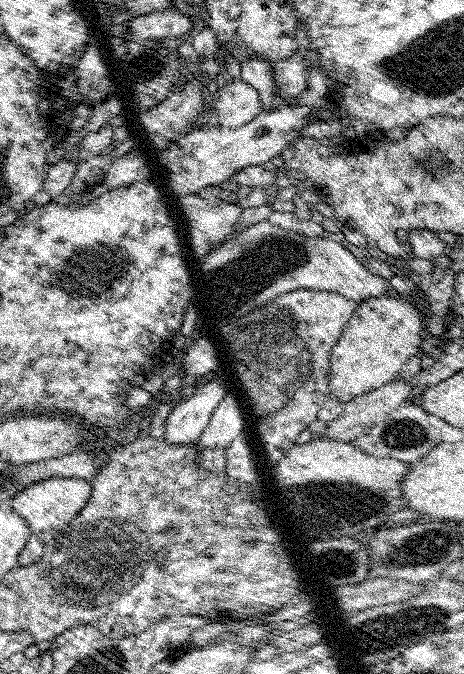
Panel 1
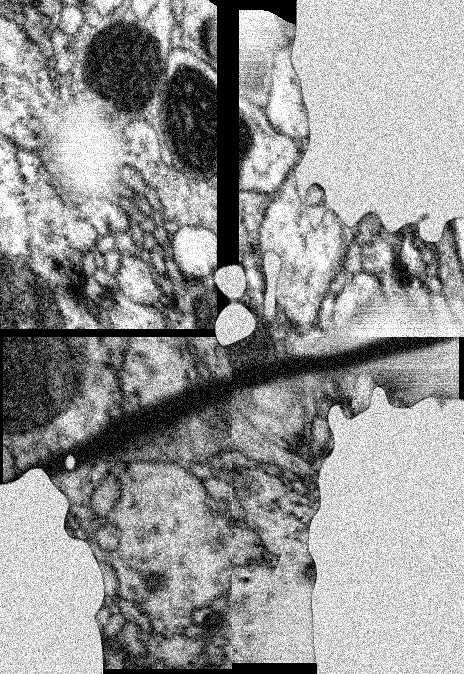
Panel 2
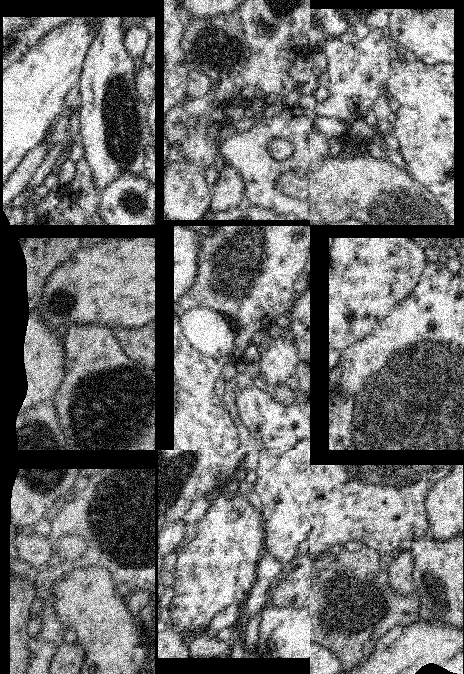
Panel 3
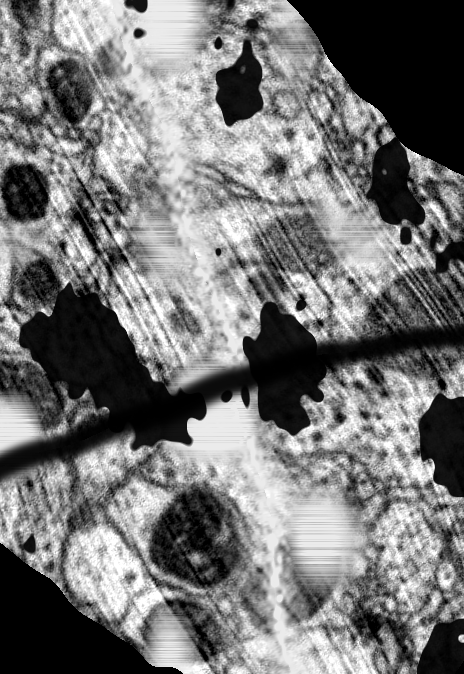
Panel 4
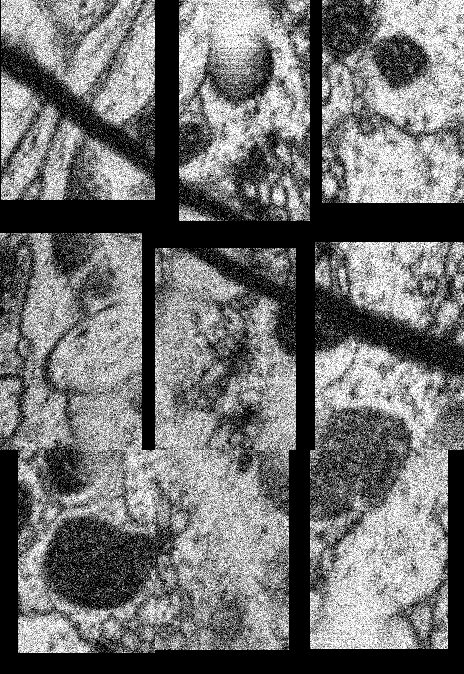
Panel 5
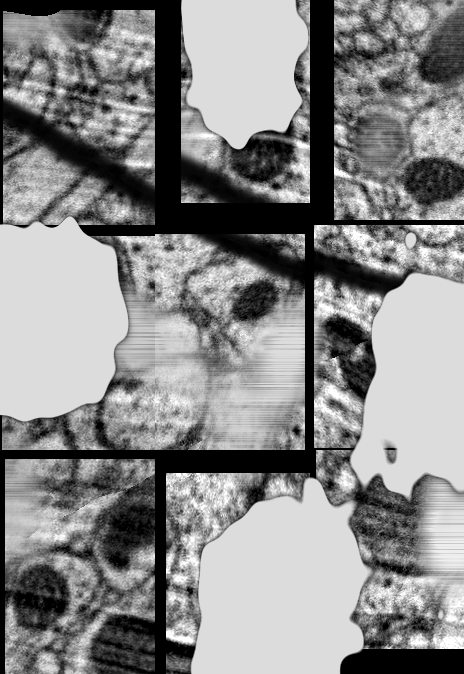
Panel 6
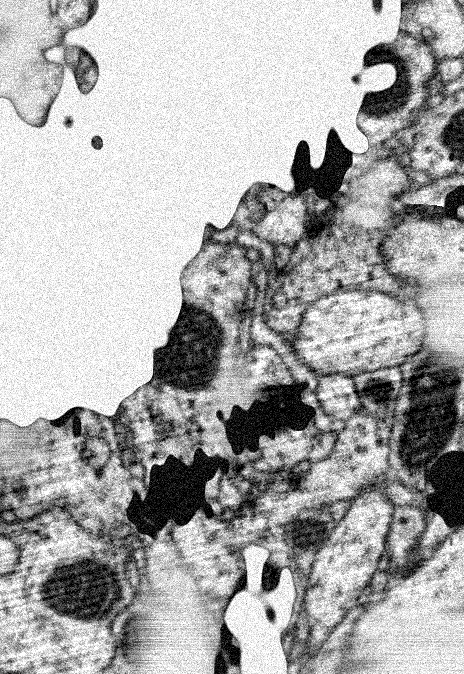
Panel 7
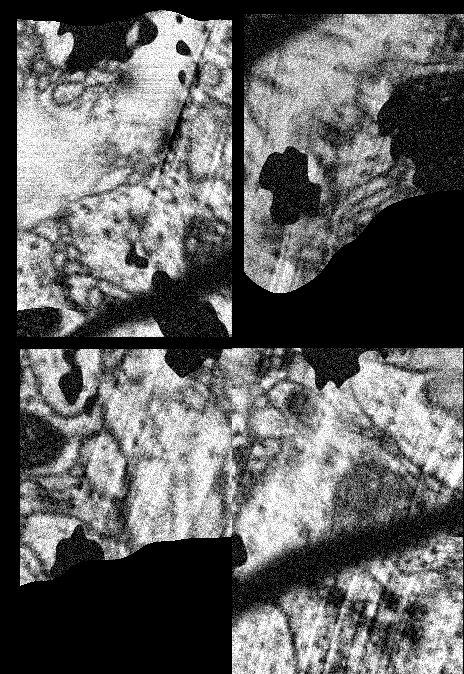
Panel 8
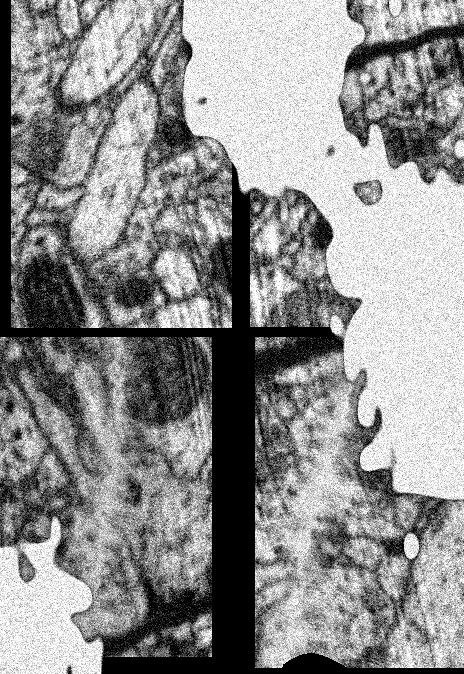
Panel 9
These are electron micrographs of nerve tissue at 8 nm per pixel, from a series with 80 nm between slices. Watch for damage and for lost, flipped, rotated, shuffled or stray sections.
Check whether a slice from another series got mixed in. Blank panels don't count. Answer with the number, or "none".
1

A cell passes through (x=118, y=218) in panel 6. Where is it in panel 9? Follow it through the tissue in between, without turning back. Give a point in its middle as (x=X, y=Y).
(x=26, y=76)

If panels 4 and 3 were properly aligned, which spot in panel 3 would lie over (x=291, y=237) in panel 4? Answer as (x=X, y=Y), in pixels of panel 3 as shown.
(x=414, y=218)

